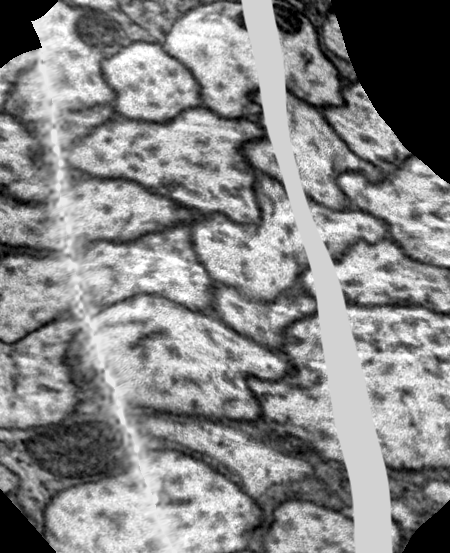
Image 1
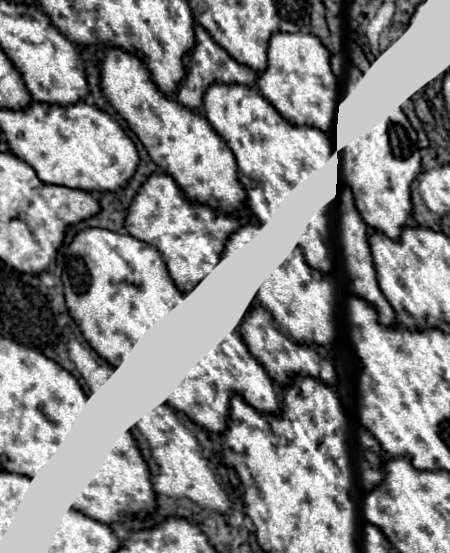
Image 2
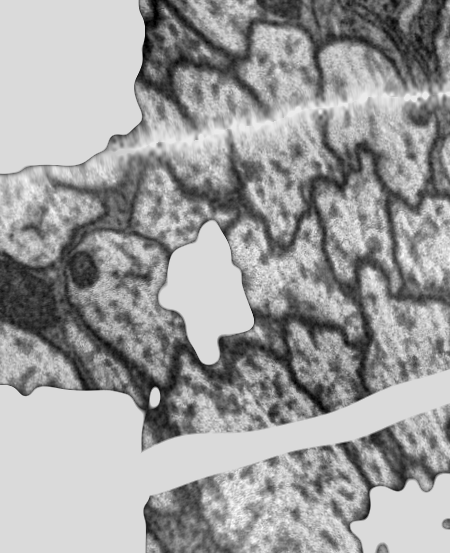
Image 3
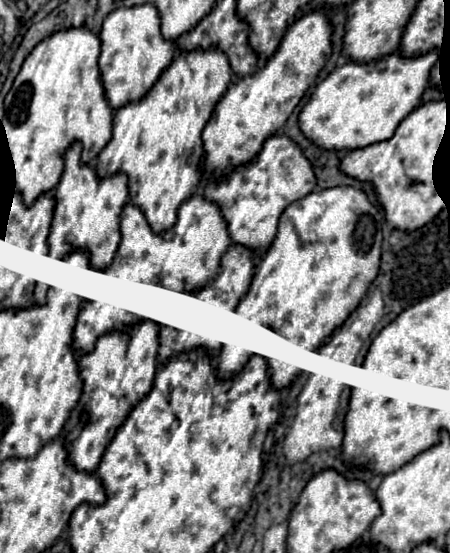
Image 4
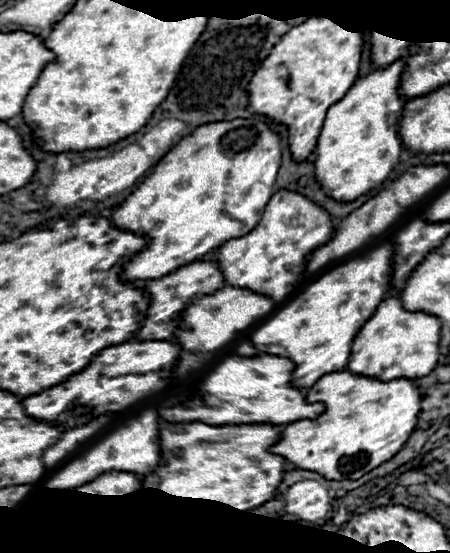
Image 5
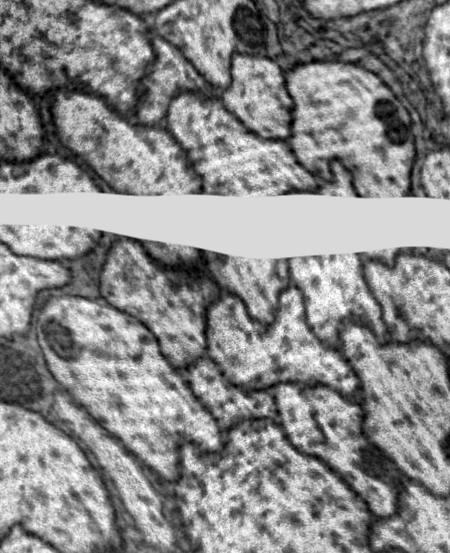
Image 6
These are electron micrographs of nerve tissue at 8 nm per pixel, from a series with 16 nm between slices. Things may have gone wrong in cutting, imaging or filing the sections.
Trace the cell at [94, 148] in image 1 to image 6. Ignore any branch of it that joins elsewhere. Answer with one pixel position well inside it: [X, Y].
[247, 174]

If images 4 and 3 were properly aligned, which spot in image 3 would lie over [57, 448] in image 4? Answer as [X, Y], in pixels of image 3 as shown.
[409, 470]

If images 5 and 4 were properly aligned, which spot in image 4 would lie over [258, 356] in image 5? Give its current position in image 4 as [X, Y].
[125, 201]

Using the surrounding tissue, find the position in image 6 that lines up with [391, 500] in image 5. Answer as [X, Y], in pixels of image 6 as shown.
[421, 65]

